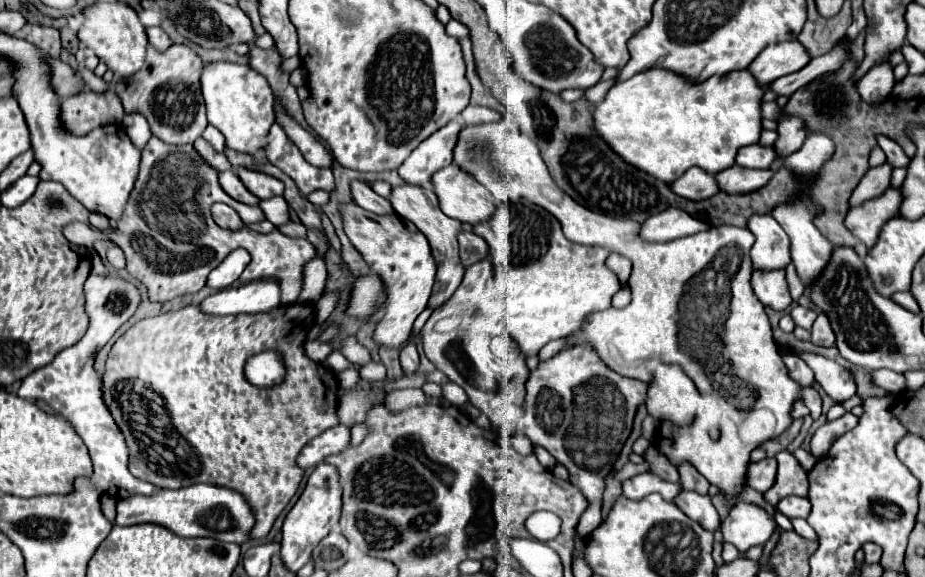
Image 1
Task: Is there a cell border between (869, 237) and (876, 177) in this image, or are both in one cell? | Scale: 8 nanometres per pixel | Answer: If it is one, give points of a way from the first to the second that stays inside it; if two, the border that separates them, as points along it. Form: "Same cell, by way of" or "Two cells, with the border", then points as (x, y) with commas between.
Two cells, with the border (848, 207), (856, 208), (869, 200), (873, 200), (873, 198), (878, 198), (890, 187)

